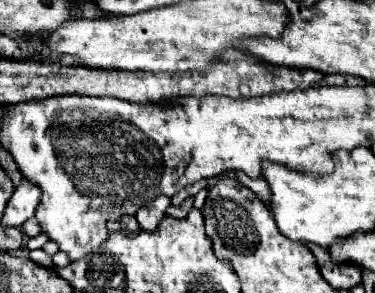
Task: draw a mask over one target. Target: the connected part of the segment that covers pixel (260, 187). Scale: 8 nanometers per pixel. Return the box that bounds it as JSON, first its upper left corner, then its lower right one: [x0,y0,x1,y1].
[238,172,270,204]

